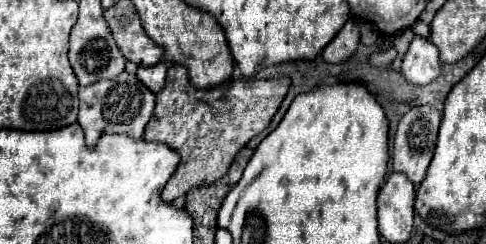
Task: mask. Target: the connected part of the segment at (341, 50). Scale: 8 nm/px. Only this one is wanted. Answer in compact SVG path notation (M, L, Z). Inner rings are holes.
M351 17L341 27L341 31L333 37L333 41L323 49L323 59L327 63L339 63L339 61L351 57L355 53L357 45L359 45L359 29L357 29L355 19Z

